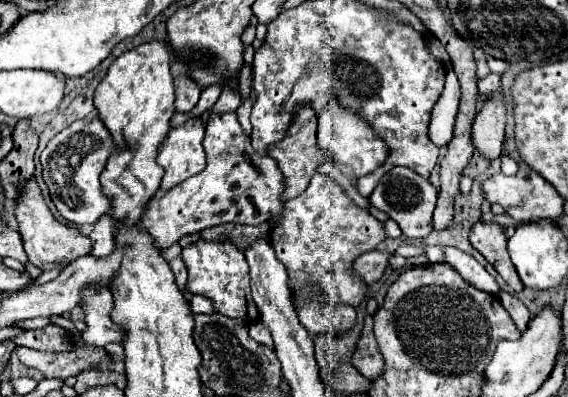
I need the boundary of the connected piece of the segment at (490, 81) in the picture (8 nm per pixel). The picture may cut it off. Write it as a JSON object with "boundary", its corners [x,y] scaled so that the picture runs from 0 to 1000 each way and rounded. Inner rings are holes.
{"boundary":[[[863,181],[852,202],[845,202],[845,207],[842,207],[845,232],[849,232],[849,237],[856,237],[856,242],[863,242],[863,232],[870,232],[870,222],[873,222],[873,217],[880,217],[880,186],[870,186],[870,181]]]}

